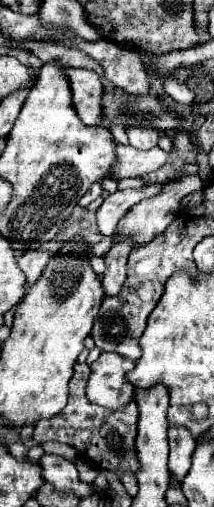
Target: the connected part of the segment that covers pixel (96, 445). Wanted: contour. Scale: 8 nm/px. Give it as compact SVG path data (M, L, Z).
M75 364L75 372L69 382L69 402L61 410L61 414L53 418L43 418L41 422L35 424L33 440L35 442L47 442L47 440L57 440L71 444L77 448L77 452L91 462L95 462L99 468L105 470L119 470L119 476L131 474L135 476L139 470L137 462L137 452L135 452L135 434L137 434L137 406L131 402L129 406L121 410L107 410L103 406L91 404L85 396L85 384L87 384L87 364Z

